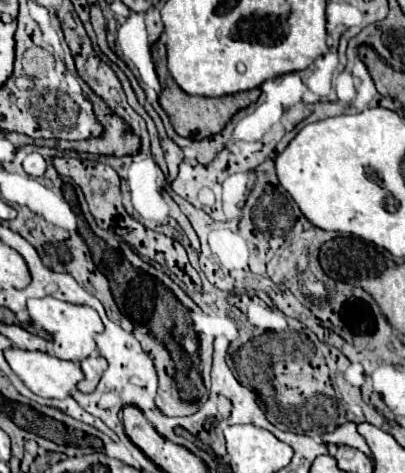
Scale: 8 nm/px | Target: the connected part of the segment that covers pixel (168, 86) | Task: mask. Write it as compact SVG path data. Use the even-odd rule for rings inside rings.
M158 62L156 64L156 70L158 70L158 76L160 76L160 82L162 82L162 98L160 98L160 104L162 108L168 112L170 116L170 122L174 126L174 130L184 136L184 138L190 138L190 140L204 140L204 138L210 138L214 134L220 134L224 130L224 126L230 122L230 118L250 106L252 102L258 100L260 96L260 88L254 88L254 90L246 90L246 92L238 92L238 94L230 94L230 96L224 96L224 98L200 98L200 96L194 96L194 100L190 98L184 98L184 100L172 100L170 96L174 94L174 80L172 76L168 74L164 62Z

